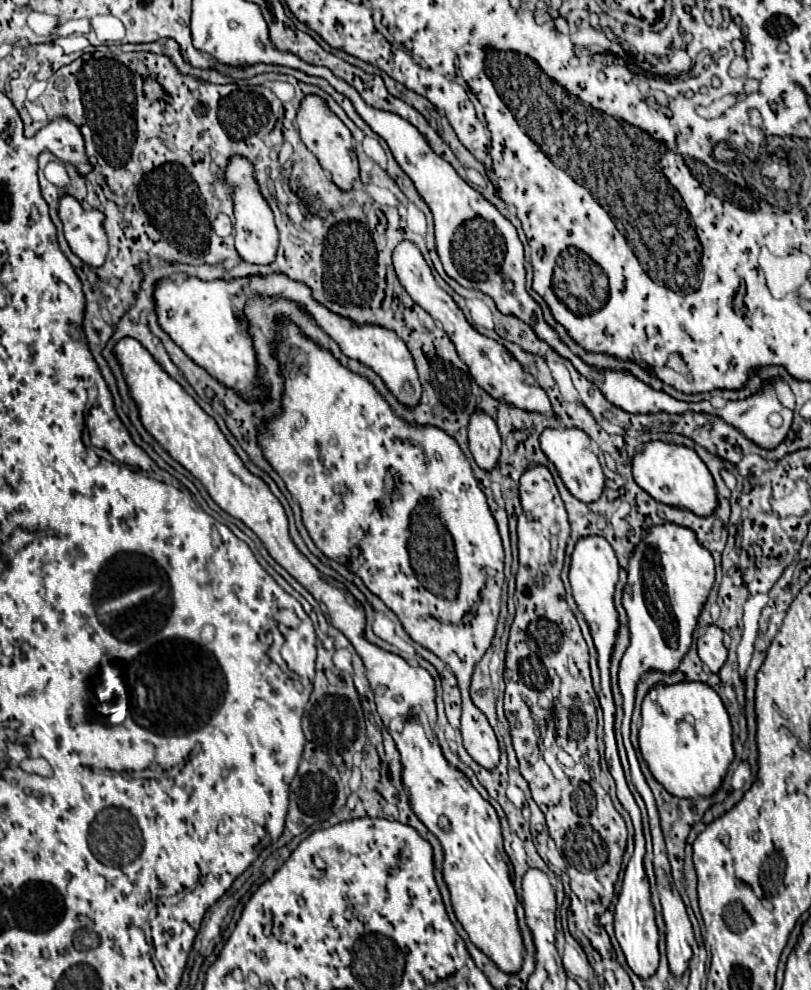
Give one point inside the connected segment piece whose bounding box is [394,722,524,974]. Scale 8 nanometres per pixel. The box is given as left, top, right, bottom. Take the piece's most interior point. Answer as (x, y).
(476, 868)

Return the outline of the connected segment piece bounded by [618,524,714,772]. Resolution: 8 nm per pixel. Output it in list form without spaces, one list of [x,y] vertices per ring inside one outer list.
[[[660,524],[650,528],[630,560],[628,584],[622,596],[630,626],[630,646],[622,656],[618,682],[624,711],[622,738],[632,772],[638,772],[638,758],[630,740],[634,692],[638,680],[652,670],[674,672],[674,668],[678,668],[682,656],[690,650],[692,634],[712,590],[712,584],[714,560],[710,552],[698,544],[692,530],[676,524]]]

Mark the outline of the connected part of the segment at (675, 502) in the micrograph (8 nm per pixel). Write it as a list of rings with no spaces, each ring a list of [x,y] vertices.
[[[660,440],[648,442],[644,452],[634,456],[632,472],[636,484],[654,500],[666,506],[684,508],[688,512],[694,512],[696,516],[710,516],[710,512],[714,512],[714,508],[718,506],[718,492],[712,474],[708,472],[706,464],[698,458],[698,454],[686,446],[666,444]]]

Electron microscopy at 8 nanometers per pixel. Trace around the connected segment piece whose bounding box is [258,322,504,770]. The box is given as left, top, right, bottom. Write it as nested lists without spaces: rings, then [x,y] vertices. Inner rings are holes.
[[[290,322],[280,324],[280,342],[282,342],[282,346],[288,346],[286,348],[288,352],[294,352],[294,364],[290,364],[290,376],[286,376],[286,372],[284,372],[286,392],[284,392],[284,400],[282,400],[282,414],[276,416],[276,420],[258,434],[258,442],[264,448],[264,456],[274,466],[274,470],[282,476],[282,480],[286,482],[286,488],[290,490],[294,500],[298,500],[298,504],[302,508],[302,520],[304,520],[314,544],[328,558],[342,562],[342,564],[350,564],[350,568],[354,568],[354,574],[358,574],[364,580],[364,584],[370,588],[370,592],[374,592],[400,618],[400,622],[402,622],[404,630],[410,634],[410,638],[414,642],[422,644],[424,648],[428,648],[430,652],[434,652],[454,672],[454,676],[458,678],[460,692],[462,692],[460,732],[464,738],[464,748],[472,756],[474,762],[478,762],[486,770],[492,770],[500,760],[498,740],[496,740],[496,734],[494,734],[492,726],[488,724],[486,716],[472,704],[468,688],[470,688],[472,670],[480,662],[484,652],[490,648],[490,642],[496,632],[496,622],[498,622],[498,612],[500,612],[500,592],[502,592],[502,584],[504,584],[504,572],[502,572],[504,570],[504,550],[502,550],[496,522],[486,504],[486,496],[476,484],[470,462],[458,448],[456,440],[452,436],[448,436],[446,432],[442,432],[440,428],[414,426],[414,424],[408,424],[408,422],[400,420],[398,416],[394,416],[388,402],[376,392],[376,388],[364,376],[350,372],[348,368],[338,364],[332,354],[328,354],[326,350],[308,342],[308,338],[302,336],[294,324],[290,324]],[[338,502],[344,504],[344,510],[336,510]]]

